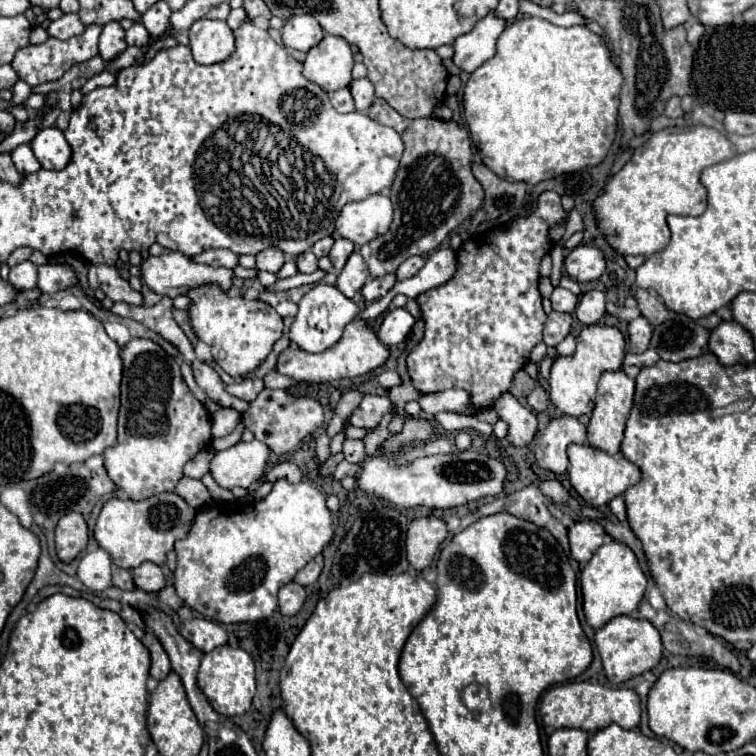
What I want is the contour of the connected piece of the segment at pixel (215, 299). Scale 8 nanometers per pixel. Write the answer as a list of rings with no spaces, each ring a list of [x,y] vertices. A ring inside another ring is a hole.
[[[203,285],[189,291],[187,296],[193,299],[193,305],[189,307],[189,317],[197,337],[211,345],[211,353],[219,367],[235,379],[255,371],[273,351],[275,341],[283,333],[283,319],[271,305],[259,299],[249,301],[241,295],[223,293],[215,285]]]

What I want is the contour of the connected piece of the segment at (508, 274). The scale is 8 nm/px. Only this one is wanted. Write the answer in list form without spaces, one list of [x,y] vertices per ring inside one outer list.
[[[553,191],[541,193],[533,213],[527,217],[511,221],[505,229],[491,229],[465,241],[457,253],[459,267],[455,275],[445,285],[429,289],[417,297],[417,303],[423,311],[425,337],[407,357],[407,369],[413,385],[421,393],[435,393],[455,387],[469,391],[473,405],[491,407],[497,395],[509,389],[513,375],[525,367],[531,349],[543,337],[543,323],[547,315],[541,307],[541,293],[537,289],[539,263],[541,257],[551,249],[551,241],[547,239],[549,225],[563,219],[565,211],[559,195]]]

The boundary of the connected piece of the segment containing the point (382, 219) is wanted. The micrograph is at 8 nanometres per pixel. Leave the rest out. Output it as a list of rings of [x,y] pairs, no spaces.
[[[387,193],[371,195],[363,201],[349,203],[337,217],[337,231],[355,245],[365,245],[389,231],[393,219],[393,205]]]

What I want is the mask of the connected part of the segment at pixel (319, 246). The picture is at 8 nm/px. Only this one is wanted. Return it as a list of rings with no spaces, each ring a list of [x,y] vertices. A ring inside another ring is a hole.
[[[323,237],[323,239],[319,239],[315,245],[313,245],[313,253],[317,255],[317,257],[323,257],[323,255],[327,255],[329,251],[331,251],[331,247],[333,247],[333,237]]]

